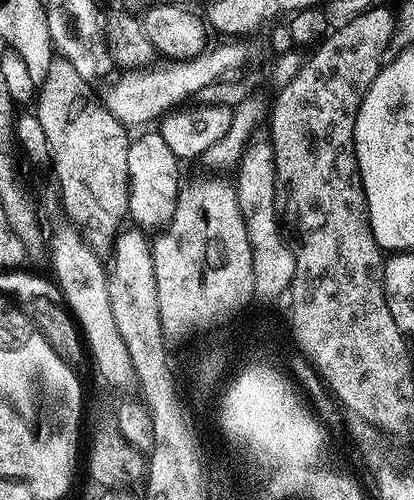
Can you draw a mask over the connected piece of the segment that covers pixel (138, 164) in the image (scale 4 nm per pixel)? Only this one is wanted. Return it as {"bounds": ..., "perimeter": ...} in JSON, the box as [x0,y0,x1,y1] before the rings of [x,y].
{"bounds":[127,131,181,232],"perimeter":[[[158,131],[132,139],[128,148],[127,166],[129,176],[129,216],[138,229],[145,232],[166,227],[174,216],[181,189],[179,167],[181,162],[168,149]]]}

